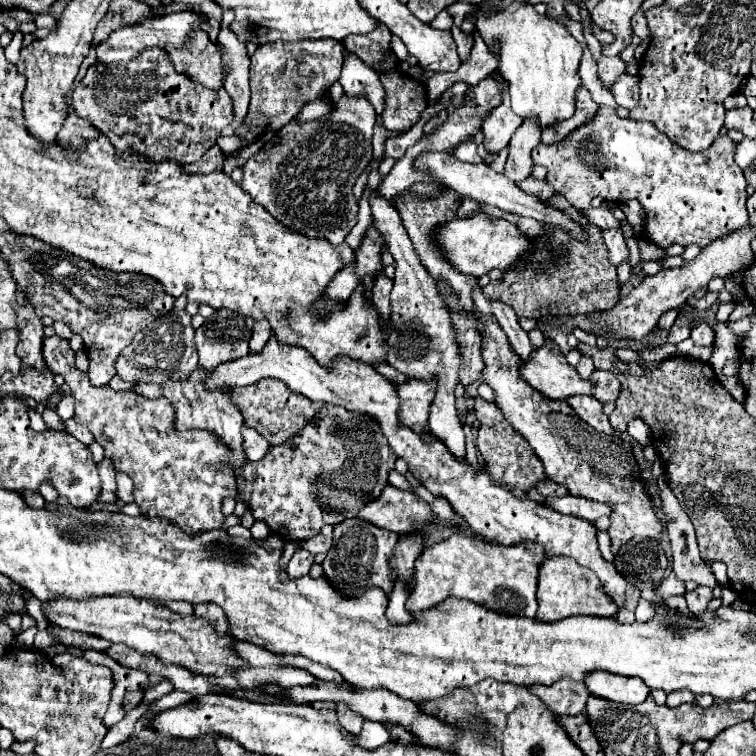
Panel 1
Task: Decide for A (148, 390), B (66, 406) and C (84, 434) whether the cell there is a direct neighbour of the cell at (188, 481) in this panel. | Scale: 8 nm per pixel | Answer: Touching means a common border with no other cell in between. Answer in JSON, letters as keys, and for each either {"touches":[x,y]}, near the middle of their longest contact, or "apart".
{"A":{"touches":[143,394]},"B":{"touches":[74,404]},"C":{"touches":[85,427]}}

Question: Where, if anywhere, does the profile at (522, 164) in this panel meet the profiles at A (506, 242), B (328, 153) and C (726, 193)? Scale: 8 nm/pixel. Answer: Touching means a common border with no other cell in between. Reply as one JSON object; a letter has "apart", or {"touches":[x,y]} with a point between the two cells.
{"A":"apart","B":"apart","C":{"touches":[531,152]}}

